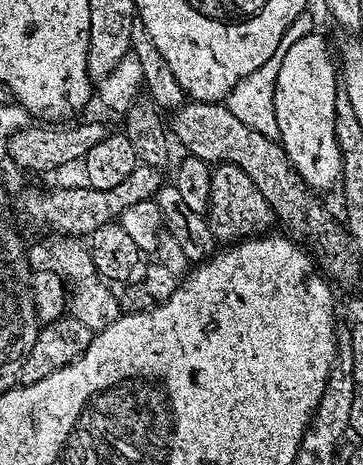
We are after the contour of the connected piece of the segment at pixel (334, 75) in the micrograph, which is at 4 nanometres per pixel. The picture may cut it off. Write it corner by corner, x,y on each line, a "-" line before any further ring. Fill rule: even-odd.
316,31
309,32
295,46
280,57
279,76
275,82
275,122
279,143
289,156
293,169
304,179
305,183
314,190
329,188
341,179
341,155
335,138
335,98
339,91
339,68
335,56
329,53
329,44
323,37
317,36

